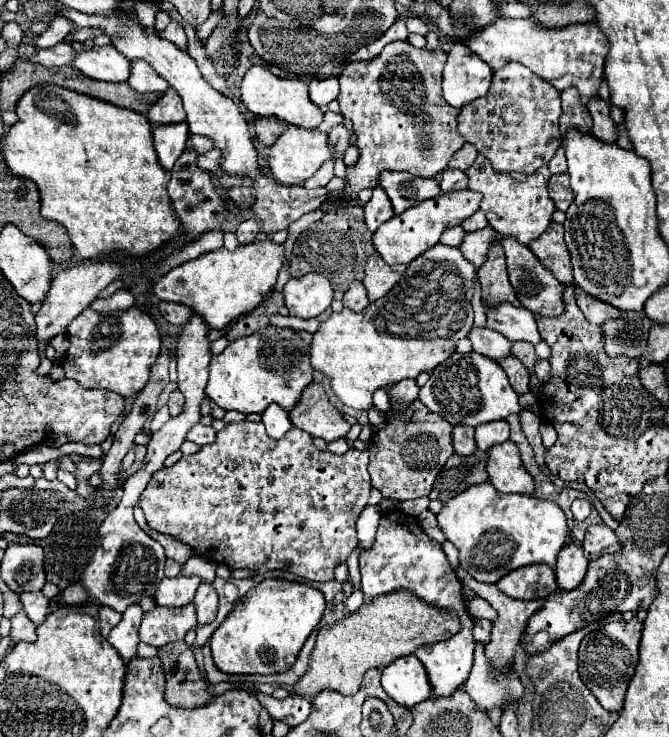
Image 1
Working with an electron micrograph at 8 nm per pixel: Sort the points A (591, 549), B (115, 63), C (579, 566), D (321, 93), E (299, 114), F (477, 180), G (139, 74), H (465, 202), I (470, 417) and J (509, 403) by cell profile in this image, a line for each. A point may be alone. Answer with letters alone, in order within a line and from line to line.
A
B
C
D
E
F
G
H
I J

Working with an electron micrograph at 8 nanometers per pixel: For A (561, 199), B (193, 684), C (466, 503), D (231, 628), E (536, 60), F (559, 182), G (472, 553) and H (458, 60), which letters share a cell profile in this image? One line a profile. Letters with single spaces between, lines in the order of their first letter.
A F
B
C G
D
E
H

